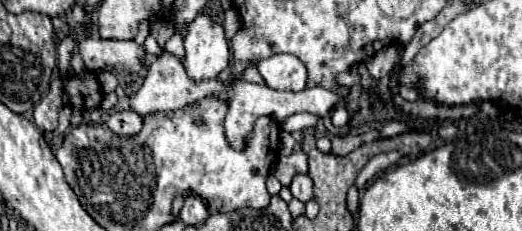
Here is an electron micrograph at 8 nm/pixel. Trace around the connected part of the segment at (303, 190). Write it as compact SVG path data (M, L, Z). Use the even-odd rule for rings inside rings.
M296 175L290 185L290 191L298 201L308 203L312 199L312 179L308 175Z

